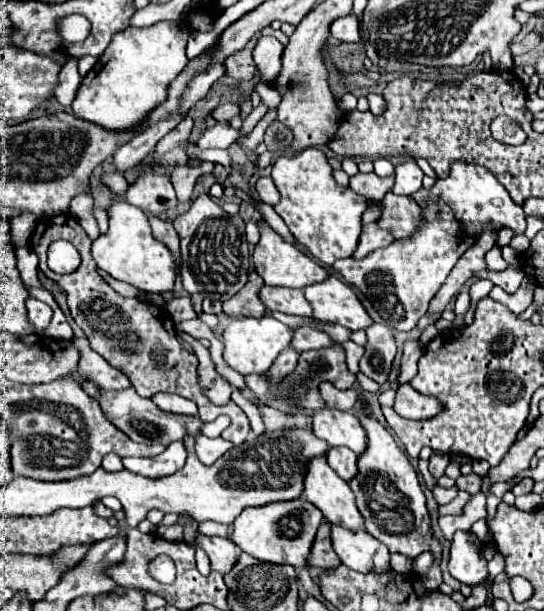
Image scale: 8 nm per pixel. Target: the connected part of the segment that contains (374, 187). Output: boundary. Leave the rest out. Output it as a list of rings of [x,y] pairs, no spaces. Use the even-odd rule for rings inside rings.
[[[375,172],[371,174],[355,174],[351,178],[349,188],[361,196],[365,196],[367,200],[381,200],[381,196],[385,196],[385,192],[389,192],[393,188],[393,176],[391,178],[379,178]]]

